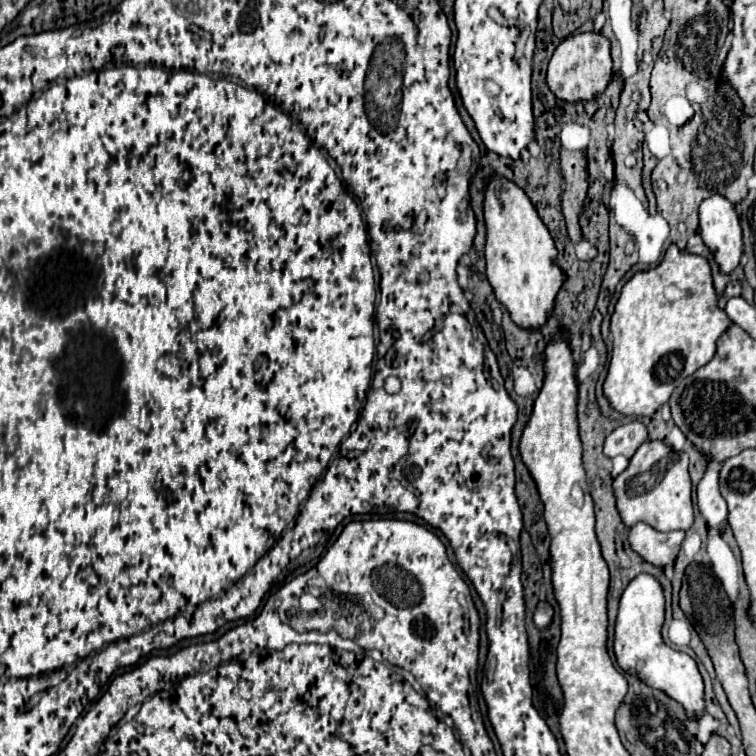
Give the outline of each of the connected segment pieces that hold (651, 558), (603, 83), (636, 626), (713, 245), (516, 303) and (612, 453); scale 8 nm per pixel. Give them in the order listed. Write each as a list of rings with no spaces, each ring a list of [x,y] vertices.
[[[644,522],[636,524],[628,534],[630,548],[634,552],[638,552],[646,562],[650,562],[652,566],[658,566],[658,568],[672,564],[676,560],[682,540],[684,540],[682,530],[658,532]]]
[[[588,32],[588,34],[572,34],[558,44],[548,64],[546,84],[558,100],[584,102],[592,100],[592,96],[600,96],[600,92],[604,92],[612,76],[614,74],[612,74],[608,38],[596,32]]]
[[[638,574],[624,590],[620,598],[620,610],[616,620],[616,640],[614,654],[618,666],[626,672],[634,672],[644,684],[650,688],[662,690],[672,696],[688,716],[702,716],[706,710],[704,702],[704,684],[698,672],[696,662],[684,654],[676,652],[662,640],[662,624],[664,624],[664,594],[660,582],[650,574]]]
[[[710,196],[700,204],[700,236],[722,274],[732,274],[742,256],[742,228],[734,206],[724,196]]]
[[[492,174],[484,192],[486,222],[486,274],[496,298],[508,308],[512,320],[522,328],[538,328],[546,322],[554,296],[564,280],[556,266],[556,248],[548,228],[542,224],[526,192],[512,180]]]
[[[638,420],[628,422],[606,436],[604,456],[616,458],[622,454],[626,458],[632,458],[634,452],[640,448],[640,444],[646,440],[646,436],[648,436],[648,432],[642,422],[638,422]]]

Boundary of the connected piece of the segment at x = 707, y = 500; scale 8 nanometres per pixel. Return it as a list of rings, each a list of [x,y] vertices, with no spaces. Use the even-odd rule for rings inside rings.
[[[708,466],[704,472],[704,478],[700,480],[696,494],[698,494],[698,508],[704,516],[704,520],[714,526],[720,528],[726,522],[726,502],[718,490],[718,472],[716,466]]]

